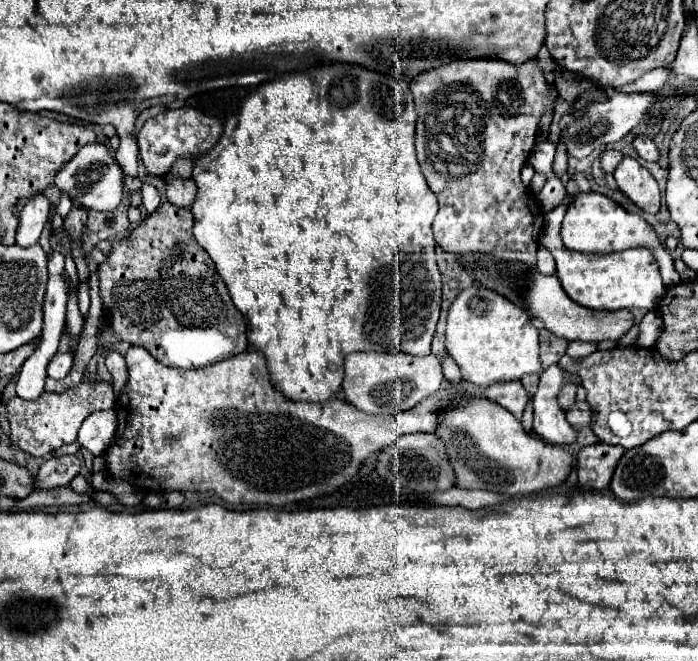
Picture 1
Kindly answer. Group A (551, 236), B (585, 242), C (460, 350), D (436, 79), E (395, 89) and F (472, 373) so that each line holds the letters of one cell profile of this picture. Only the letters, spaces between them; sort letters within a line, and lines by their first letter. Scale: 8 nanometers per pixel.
A
B
C F
D
E

